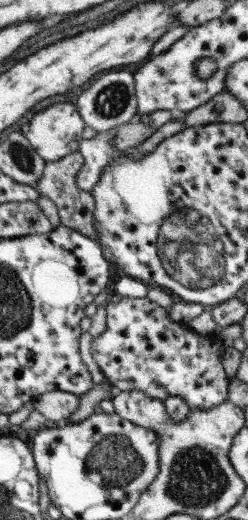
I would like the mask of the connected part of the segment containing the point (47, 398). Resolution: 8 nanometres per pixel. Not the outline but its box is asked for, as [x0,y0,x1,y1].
[31,391,78,424]

